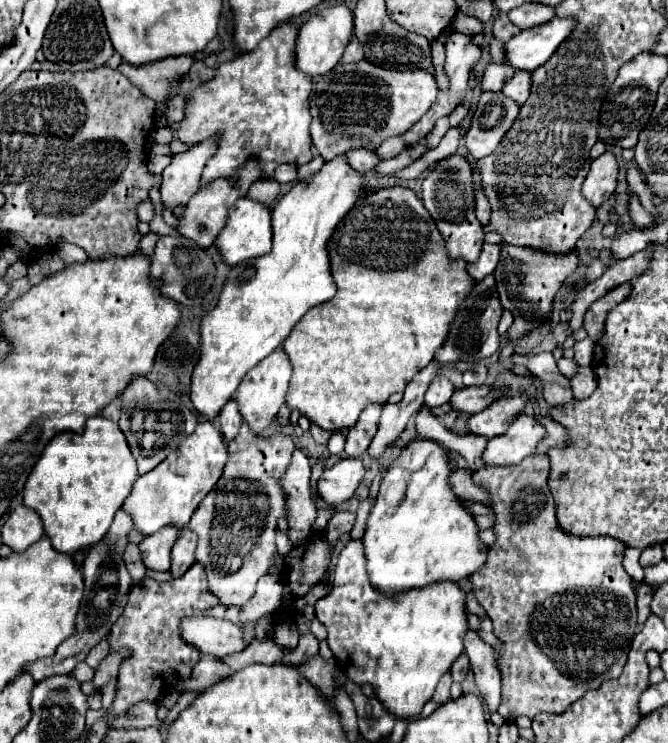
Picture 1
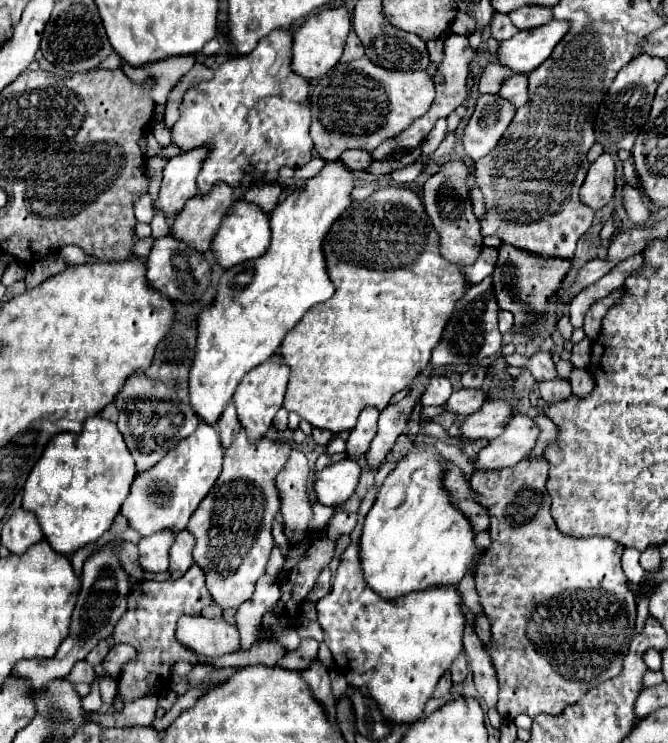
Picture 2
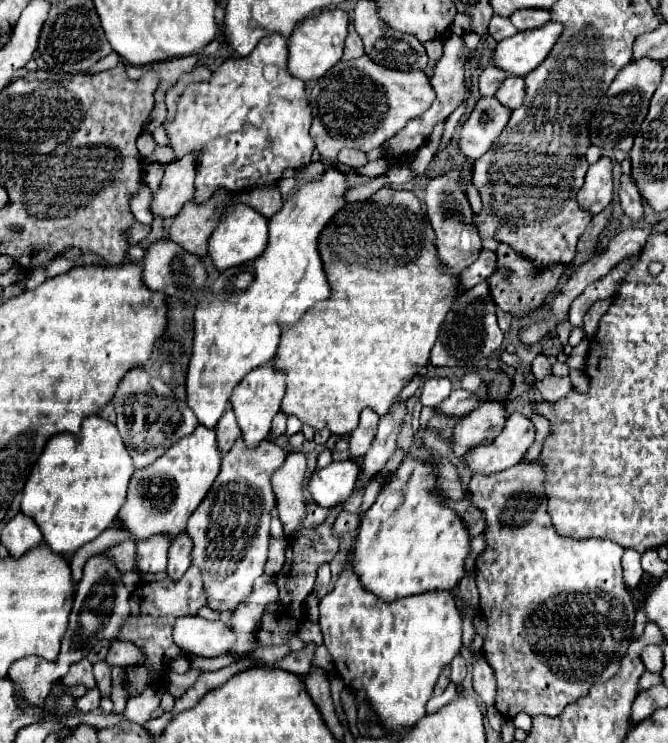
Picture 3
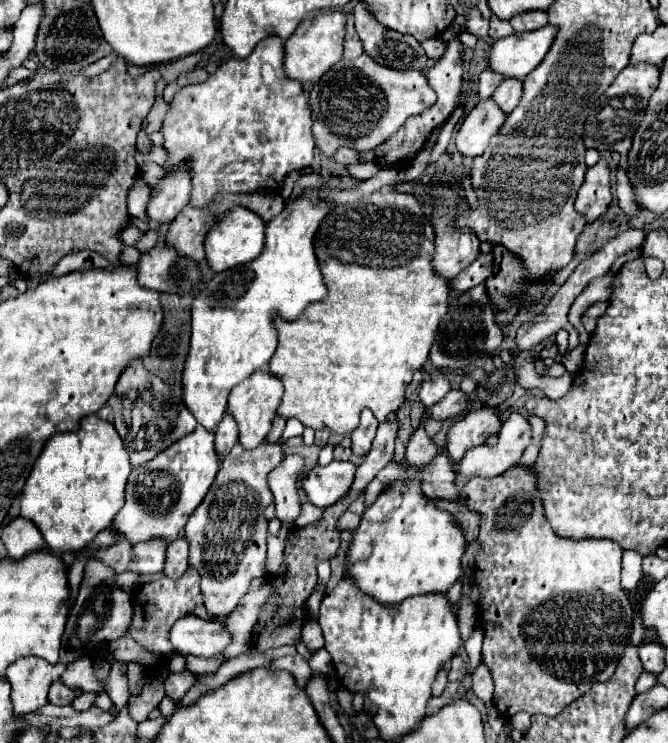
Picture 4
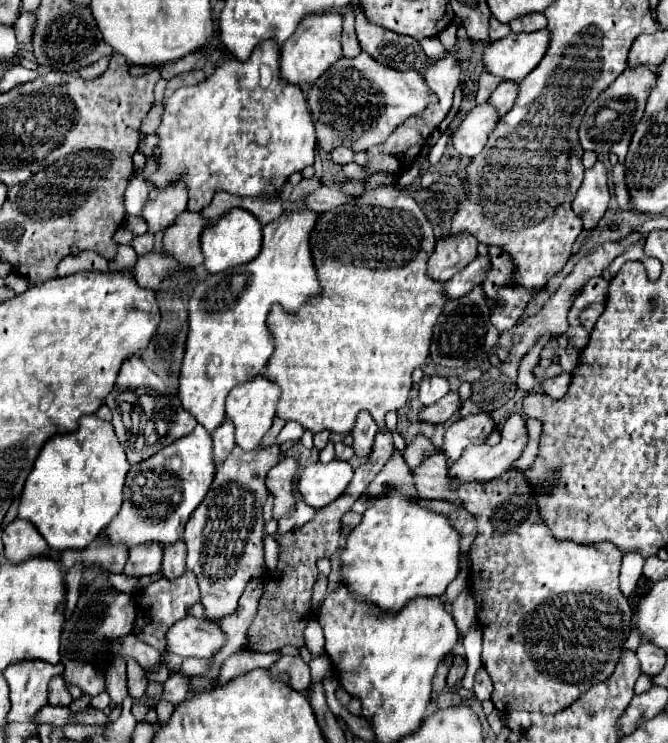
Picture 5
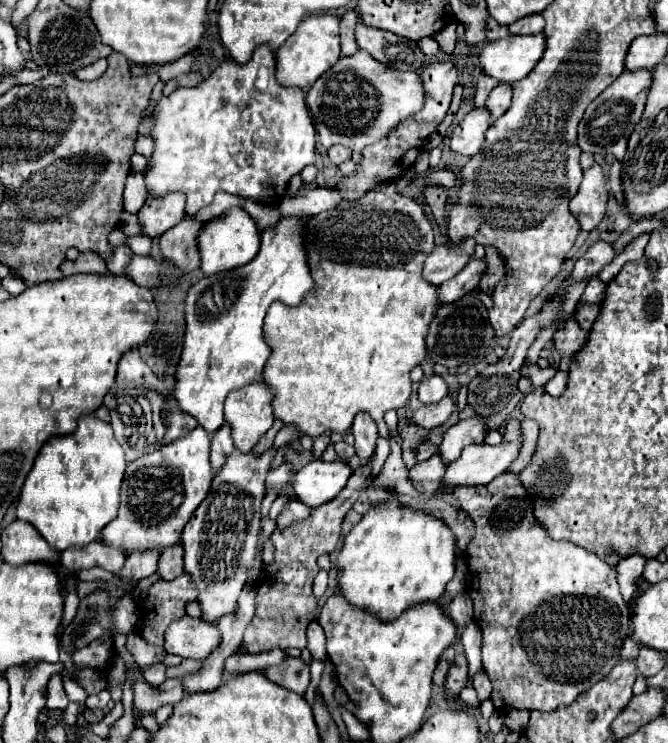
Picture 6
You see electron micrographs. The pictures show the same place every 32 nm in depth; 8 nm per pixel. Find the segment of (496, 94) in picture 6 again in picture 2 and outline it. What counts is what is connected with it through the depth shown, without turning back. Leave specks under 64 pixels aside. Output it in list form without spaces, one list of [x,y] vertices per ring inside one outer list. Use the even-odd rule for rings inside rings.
[[[514,74],[512,78],[508,78],[500,88],[500,96],[510,100],[512,104],[516,104],[516,108],[526,104],[526,100],[528,100],[528,74]]]

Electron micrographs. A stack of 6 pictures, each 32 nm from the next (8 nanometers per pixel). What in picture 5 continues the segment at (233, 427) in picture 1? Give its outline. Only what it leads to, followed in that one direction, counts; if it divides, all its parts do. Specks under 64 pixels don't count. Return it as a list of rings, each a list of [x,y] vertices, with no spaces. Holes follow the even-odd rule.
[[[226,418],[224,424],[220,424],[220,428],[212,432],[212,438],[214,438],[214,462],[220,466],[226,460],[226,456],[230,454],[230,450],[236,446],[232,422]]]

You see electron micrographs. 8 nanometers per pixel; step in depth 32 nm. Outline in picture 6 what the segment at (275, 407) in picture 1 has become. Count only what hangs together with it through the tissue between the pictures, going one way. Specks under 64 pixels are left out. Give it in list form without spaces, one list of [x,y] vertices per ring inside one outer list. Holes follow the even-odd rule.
[[[264,380],[246,384],[244,388],[228,394],[224,418],[232,426],[232,438],[238,450],[250,452],[270,430],[274,422],[272,400],[274,388],[270,388]]]

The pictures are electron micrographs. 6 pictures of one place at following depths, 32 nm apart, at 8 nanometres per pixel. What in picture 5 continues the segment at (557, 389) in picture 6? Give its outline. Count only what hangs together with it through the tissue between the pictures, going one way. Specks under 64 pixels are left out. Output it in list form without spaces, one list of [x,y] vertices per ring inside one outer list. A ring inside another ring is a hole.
[[[562,372],[560,376],[542,380],[538,388],[540,388],[544,394],[548,394],[550,398],[558,400],[558,398],[562,398],[562,396],[566,394],[566,390],[568,390],[568,386],[570,386],[570,380],[572,380],[572,376],[570,376],[568,372]]]

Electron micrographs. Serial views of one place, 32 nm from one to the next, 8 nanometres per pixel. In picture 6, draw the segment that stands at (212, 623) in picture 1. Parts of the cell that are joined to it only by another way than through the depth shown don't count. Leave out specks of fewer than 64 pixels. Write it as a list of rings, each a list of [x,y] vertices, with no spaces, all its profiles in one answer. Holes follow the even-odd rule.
[[[184,616],[176,622],[172,622],[164,634],[166,642],[164,642],[164,650],[168,654],[178,654],[182,658],[208,658],[216,646],[220,646],[220,632],[216,628],[216,624],[208,624],[206,620],[200,620],[200,618],[192,618],[192,616]]]

